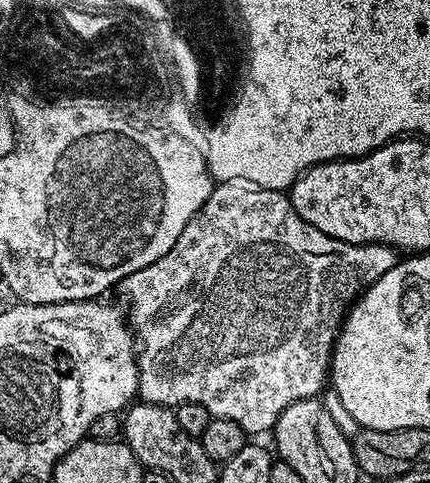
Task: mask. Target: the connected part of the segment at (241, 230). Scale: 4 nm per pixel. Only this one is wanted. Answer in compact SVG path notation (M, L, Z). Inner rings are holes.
M220 181L213 186L210 197L198 209L194 217L190 217L190 221L186 225L186 229L182 229L182 233L178 237L178 241L174 241L174 245L170 249L170 253L166 253L162 257L158 257L158 261L154 261L150 265L146 265L146 269L138 269L138 273L130 273L124 278L122 290L124 295L129 299L128 307L126 306L126 318L130 324L130 330L134 336L136 344L136 364L138 365L138 395L145 403L156 403L159 407L176 408L180 403L197 403L204 406L213 417L217 419L229 419L230 421L238 421L238 425L242 425L242 429L248 432L249 436L260 437L263 431L271 432L275 428L278 417L282 417L282 413L294 401L302 401L303 399L317 398L325 390L326 380L330 375L330 364L332 361L332 348L336 346L336 336L339 335L341 326L344 322L346 314L346 305L351 305L356 302L357 298L364 294L369 287L375 285L381 277L386 273L390 273L390 269L394 269L398 262L398 252L394 247L387 247L384 243L347 243L341 239L330 237L326 233L322 233L322 229L314 229L314 225L310 225L306 221L302 221L302 217L298 217L298 213L290 213L286 211L286 201L289 196L283 191L271 191L268 195L232 195L230 191L230 181ZM268 201L268 213L262 211L262 207L266 207ZM280 207L280 217L270 215L270 211Z

